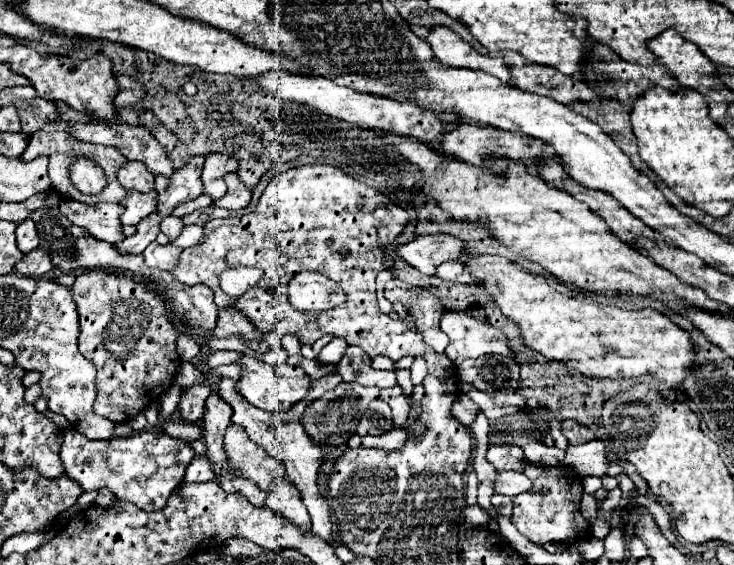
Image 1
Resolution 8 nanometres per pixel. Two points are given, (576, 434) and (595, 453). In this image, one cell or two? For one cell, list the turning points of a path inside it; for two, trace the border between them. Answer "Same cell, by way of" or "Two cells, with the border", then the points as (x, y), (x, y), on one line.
Two cells, with the border (571, 445), (580, 446), (581, 444), (591, 442), (591, 440), (594, 440), (598, 437)

